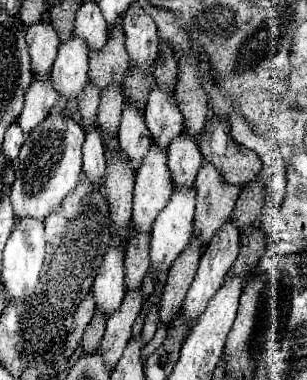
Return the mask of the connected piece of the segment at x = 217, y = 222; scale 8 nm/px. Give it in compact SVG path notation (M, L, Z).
M207 162L199 168L195 190L197 190L197 202L195 202L193 236L199 240L199 248L203 250L217 234L217 230L223 226L223 222L229 220L241 188L223 182L215 166Z

